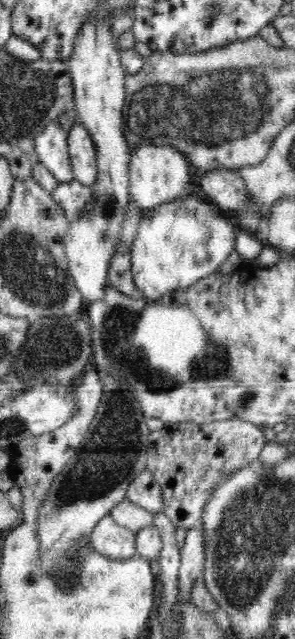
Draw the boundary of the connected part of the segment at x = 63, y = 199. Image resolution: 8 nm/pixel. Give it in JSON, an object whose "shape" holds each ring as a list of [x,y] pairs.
{"shape":[[[77,180],[70,183],[58,183],[51,196],[63,209],[68,221],[74,221],[89,203],[92,203],[92,190]]]}

